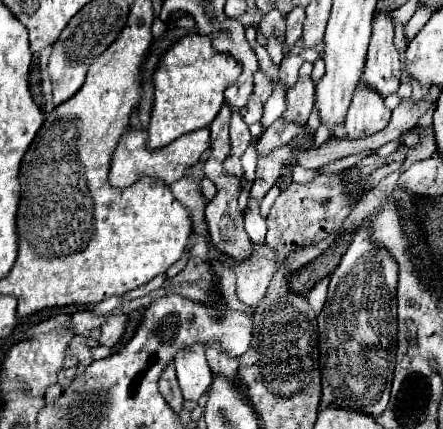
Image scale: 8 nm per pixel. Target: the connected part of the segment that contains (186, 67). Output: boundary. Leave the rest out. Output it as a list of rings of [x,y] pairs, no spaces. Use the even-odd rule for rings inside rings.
[[[198,33],[184,35],[158,61],[152,75],[154,103],[148,123],[148,147],[160,149],[170,145],[184,133],[208,127],[224,103],[224,87],[234,83],[240,75],[240,65],[232,55],[218,53],[208,37]]]

